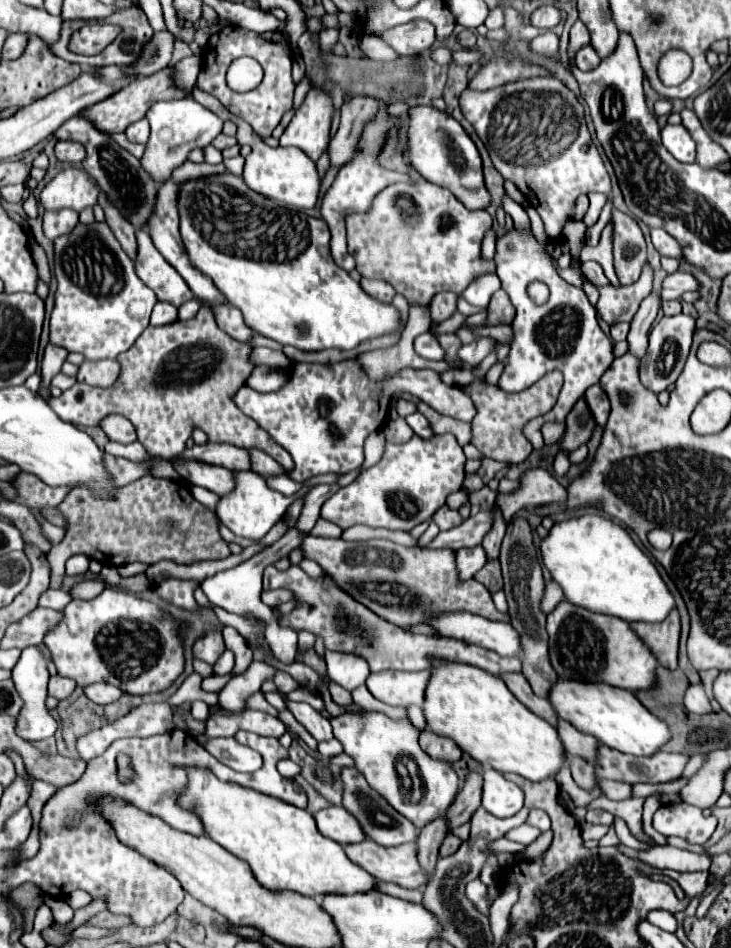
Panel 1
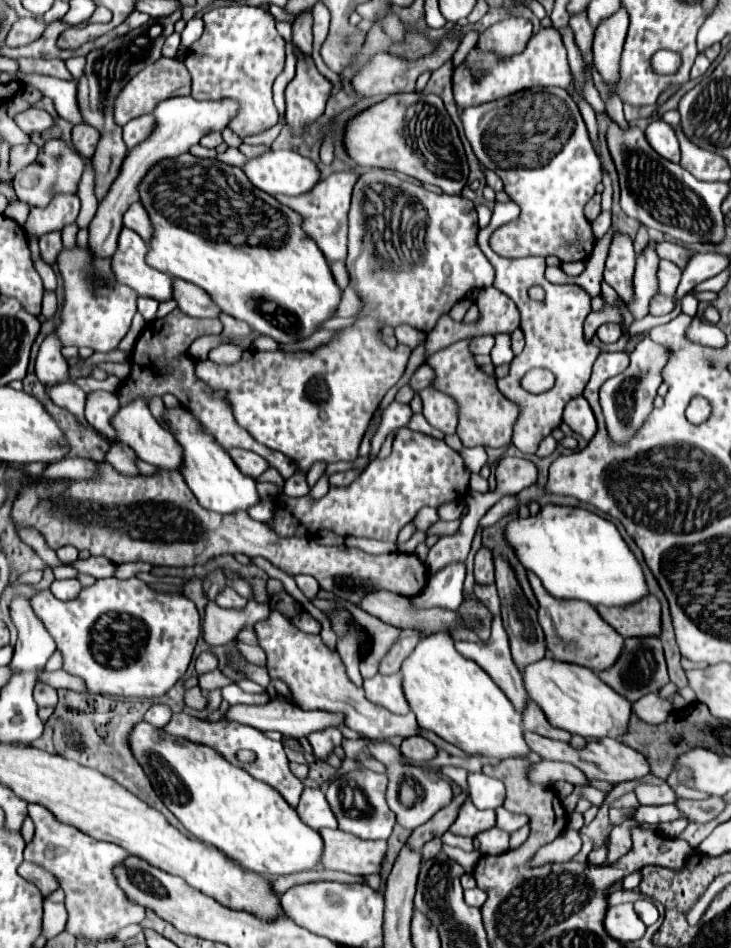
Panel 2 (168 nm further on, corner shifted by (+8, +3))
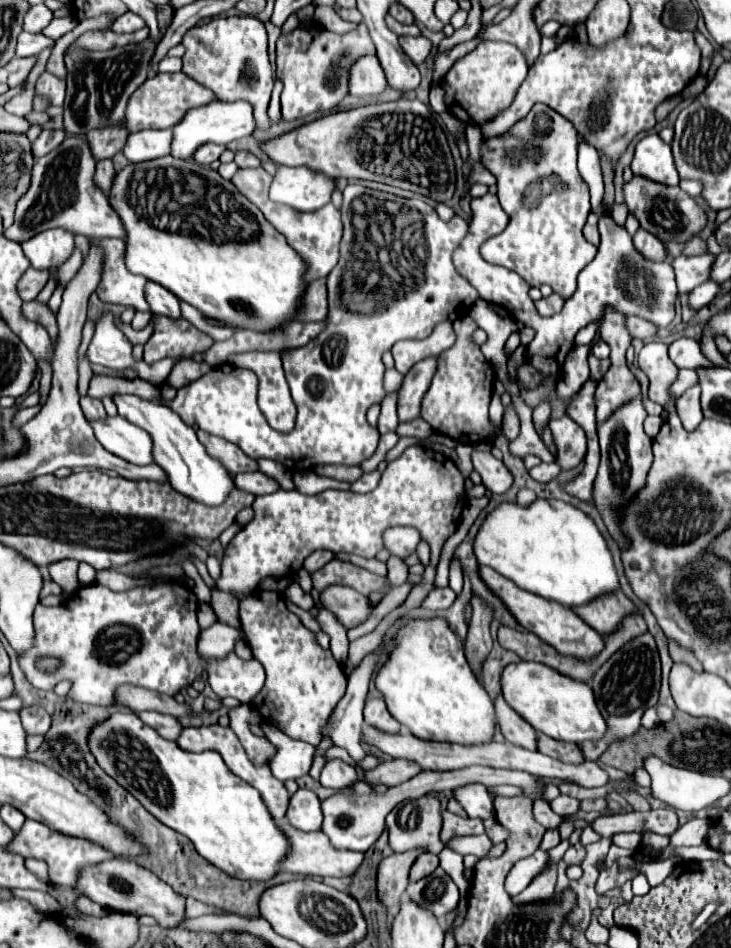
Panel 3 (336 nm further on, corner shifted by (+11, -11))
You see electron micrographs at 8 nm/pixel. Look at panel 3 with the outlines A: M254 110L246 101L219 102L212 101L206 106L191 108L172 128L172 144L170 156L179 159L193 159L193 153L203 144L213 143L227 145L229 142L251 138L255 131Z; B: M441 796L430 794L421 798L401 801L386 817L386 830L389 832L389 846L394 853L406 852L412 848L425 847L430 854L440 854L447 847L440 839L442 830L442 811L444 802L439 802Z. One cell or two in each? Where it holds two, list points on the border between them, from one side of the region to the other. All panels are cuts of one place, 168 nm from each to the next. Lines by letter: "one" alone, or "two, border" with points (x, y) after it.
A: one
B: one

